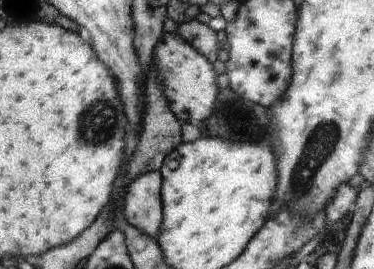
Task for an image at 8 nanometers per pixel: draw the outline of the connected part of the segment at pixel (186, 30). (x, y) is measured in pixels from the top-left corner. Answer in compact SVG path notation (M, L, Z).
M190 20L178 25L176 32L186 43L192 44L202 55L205 55L210 62L218 59L216 32L210 26L197 20Z

